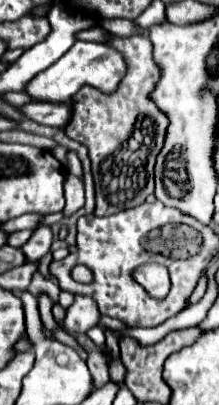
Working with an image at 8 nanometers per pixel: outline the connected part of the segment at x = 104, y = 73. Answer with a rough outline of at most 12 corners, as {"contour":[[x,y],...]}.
{"contour":[[78,41],[28,83],[36,101],[66,103],[84,85],[116,91],[124,55]]}

